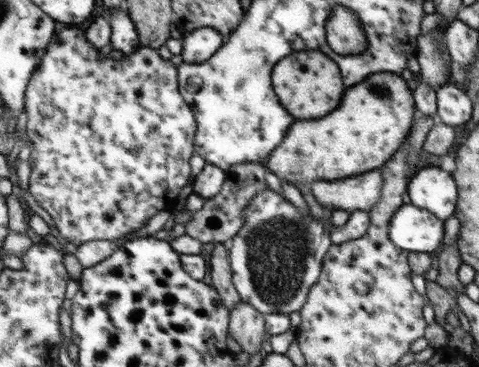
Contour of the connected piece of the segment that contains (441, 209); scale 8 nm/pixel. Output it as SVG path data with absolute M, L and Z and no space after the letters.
M433 166L422 168L410 178L407 182L407 192L410 196L411 205L417 206L419 209L426 209L434 216L446 221L448 217L452 217L454 207L456 207L456 183L452 179L450 173L442 171L444 166Z

